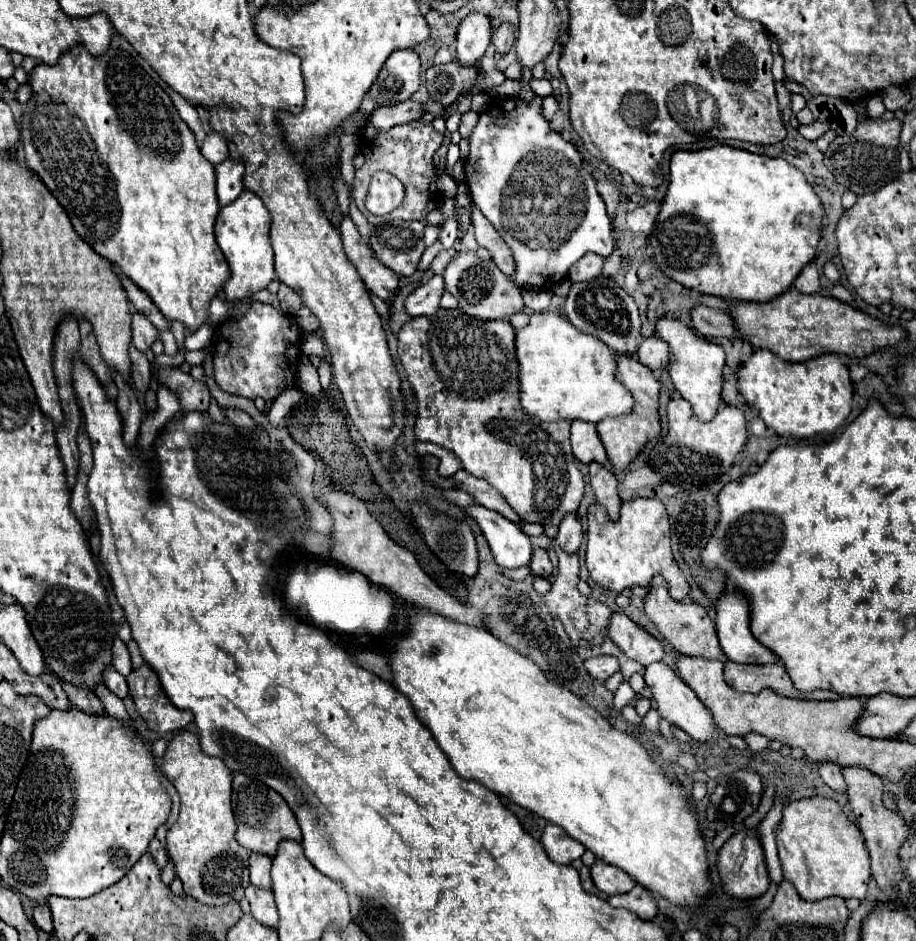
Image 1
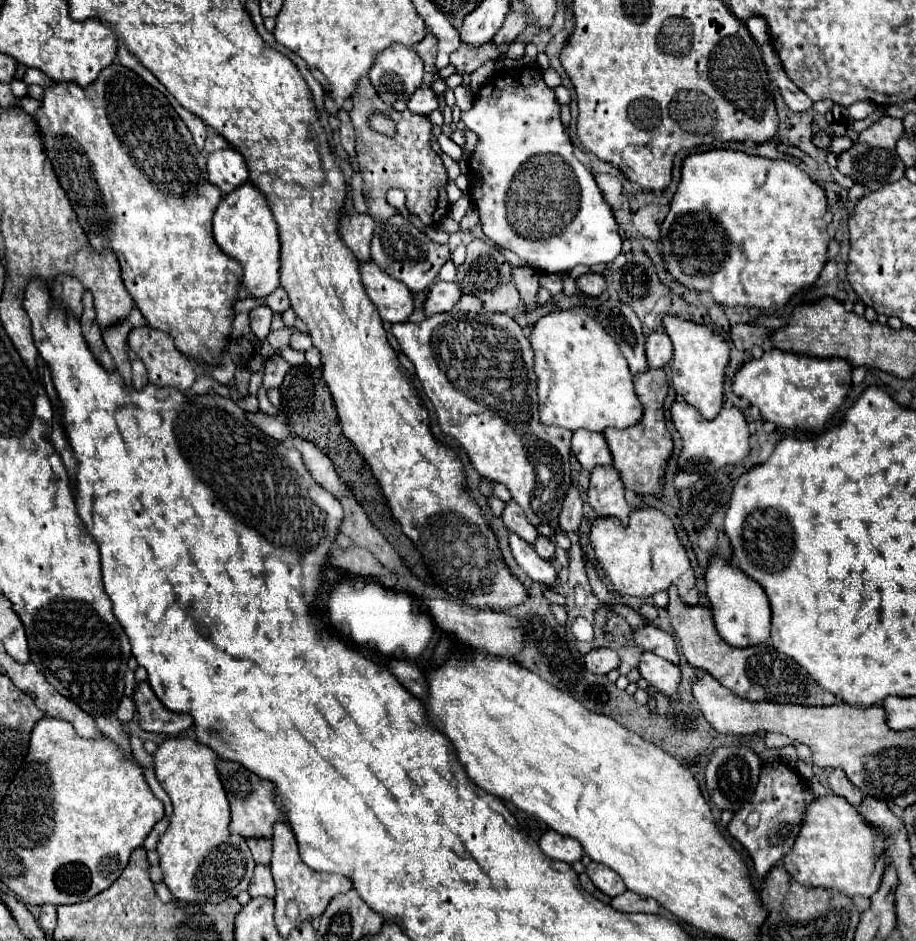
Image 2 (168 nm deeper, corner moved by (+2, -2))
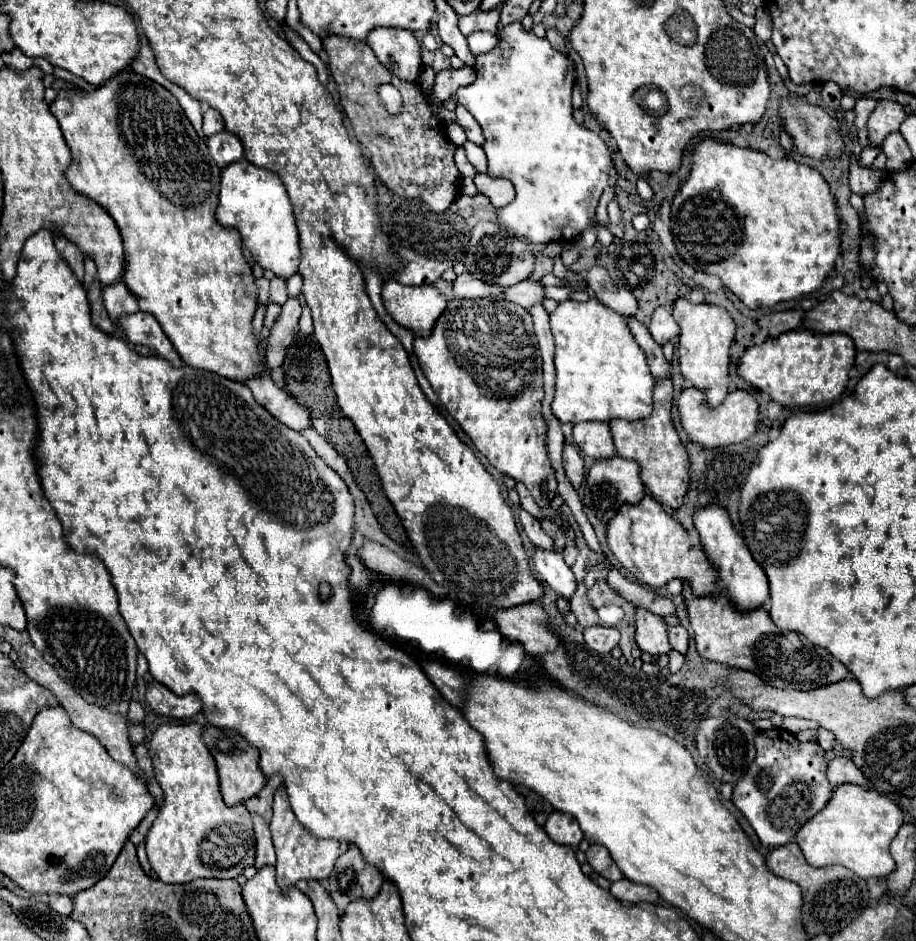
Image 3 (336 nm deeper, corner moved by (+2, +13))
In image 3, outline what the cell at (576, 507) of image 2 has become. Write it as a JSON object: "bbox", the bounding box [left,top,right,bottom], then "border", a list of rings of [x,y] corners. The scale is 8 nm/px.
{"bbox":[562,442,584,488],"border":[[[564,442],[562,462],[564,462],[566,476],[570,478],[570,482],[574,484],[574,488],[578,488],[582,484],[582,478],[584,478],[584,460],[582,460],[582,454],[578,452],[578,448],[574,444]]]}

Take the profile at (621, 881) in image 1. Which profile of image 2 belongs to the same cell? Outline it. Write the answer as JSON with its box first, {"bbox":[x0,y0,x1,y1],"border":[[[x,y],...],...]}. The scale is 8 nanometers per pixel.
{"bbox":[586,861,626,897],"border":[[[592,861],[592,863],[586,867],[586,873],[588,873],[590,881],[592,881],[602,893],[606,893],[608,897],[616,897],[616,895],[620,895],[620,893],[626,891],[626,885],[622,883],[622,877],[620,877],[616,871],[612,871],[610,867],[602,865],[602,863],[594,863],[594,861]]]}

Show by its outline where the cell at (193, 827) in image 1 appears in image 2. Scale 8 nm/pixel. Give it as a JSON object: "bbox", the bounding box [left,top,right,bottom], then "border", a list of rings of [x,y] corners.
{"bbox":[154,737,256,903],"border":[[[186,737],[166,739],[154,753],[156,779],[166,789],[174,805],[170,825],[166,833],[160,837],[156,851],[160,855],[160,867],[164,871],[164,883],[170,887],[172,895],[184,903],[222,903],[228,897],[238,897],[238,893],[248,889],[250,879],[254,875],[254,867],[256,867],[248,851],[246,839],[240,835],[232,835],[228,831],[230,807],[228,807],[226,791],[218,777],[216,761],[218,757],[214,755],[210,747],[198,745],[196,741]]]}

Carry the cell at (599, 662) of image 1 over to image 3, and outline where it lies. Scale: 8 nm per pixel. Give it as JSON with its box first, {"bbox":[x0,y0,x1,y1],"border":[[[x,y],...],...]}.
{"bbox":[584,626,620,654],"border":[[[592,626],[584,630],[584,640],[586,644],[596,650],[598,654],[608,654],[620,640],[620,632],[616,628],[606,628],[606,626]]]}

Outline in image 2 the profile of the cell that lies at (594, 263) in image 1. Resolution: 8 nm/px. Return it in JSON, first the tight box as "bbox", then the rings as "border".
{"bbox":[576,273,606,295],"border":[[[584,273],[576,279],[576,285],[586,295],[600,295],[606,289],[606,279],[600,273]]]}

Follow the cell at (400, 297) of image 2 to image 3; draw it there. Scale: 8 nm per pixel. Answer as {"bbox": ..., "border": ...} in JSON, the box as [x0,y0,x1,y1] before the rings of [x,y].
{"bbox":[382,278,448,336],"border":[[[394,278],[384,280],[382,300],[388,314],[414,336],[428,336],[436,316],[448,306],[448,300],[434,286],[402,286]]]}

